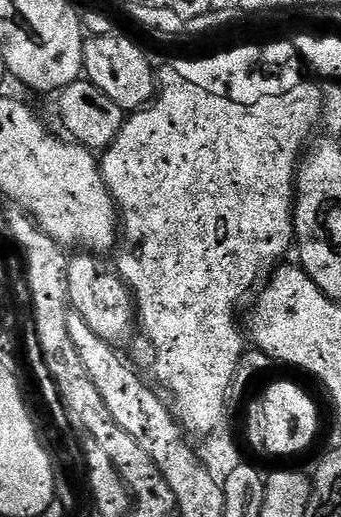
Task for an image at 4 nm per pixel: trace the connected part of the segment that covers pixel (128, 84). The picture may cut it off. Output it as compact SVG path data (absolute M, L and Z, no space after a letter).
M120 32L97 37L86 37L83 48L83 74L87 81L107 100L115 100L119 108L127 112L137 112L149 105L155 98L153 92L153 66L149 58L129 38L124 38Z

